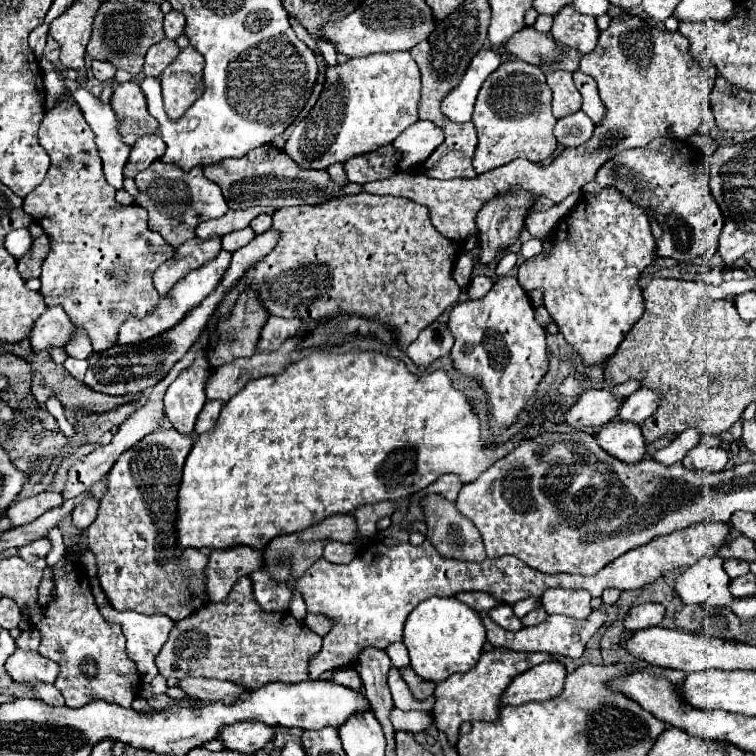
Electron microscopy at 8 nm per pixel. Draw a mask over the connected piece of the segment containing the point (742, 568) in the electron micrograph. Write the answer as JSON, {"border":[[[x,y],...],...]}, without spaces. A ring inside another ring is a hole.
{"border":[[[735,558],[725,559],[724,570],[730,574],[730,578],[736,578],[748,572],[748,562]]]}

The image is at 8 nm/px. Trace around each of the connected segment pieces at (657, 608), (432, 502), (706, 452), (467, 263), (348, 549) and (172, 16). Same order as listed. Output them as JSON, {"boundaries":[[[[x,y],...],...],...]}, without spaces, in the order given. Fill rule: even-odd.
{"boundaries":[[[[646,602],[628,610],[628,614],[624,616],[624,626],[628,630],[644,630],[650,626],[658,626],[662,618],[664,618],[664,606]]],[[[422,496],[420,506],[424,510],[424,522],[428,526],[426,536],[432,540],[432,544],[442,556],[456,558],[456,560],[474,560],[474,562],[484,560],[486,552],[484,552],[484,542],[480,540],[478,528],[468,518],[460,516],[460,512],[456,512],[454,502],[444,500],[444,496]]],[[[698,442],[688,452],[688,456],[684,456],[684,460],[682,460],[682,464],[686,468],[706,470],[706,472],[720,472],[720,470],[724,470],[726,462],[728,462],[728,454],[722,448],[708,446],[704,442]]],[[[462,252],[454,264],[454,278],[460,288],[468,288],[472,280],[472,268],[474,268],[474,258],[470,252]]],[[[330,540],[330,542],[324,546],[324,558],[326,558],[328,562],[346,564],[346,562],[350,562],[354,556],[356,556],[356,550],[354,550],[352,544],[344,544],[344,542],[334,542],[334,540]]],[[[170,10],[164,16],[164,32],[166,32],[166,36],[170,40],[176,40],[176,36],[180,36],[182,30],[184,30],[184,14]]]]}

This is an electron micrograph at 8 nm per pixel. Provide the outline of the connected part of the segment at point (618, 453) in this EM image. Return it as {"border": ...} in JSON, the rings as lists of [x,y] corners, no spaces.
{"border":[[[610,420],[608,424],[604,424],[602,430],[596,434],[596,440],[606,452],[622,462],[638,462],[646,454],[646,440],[640,426],[622,420]]]}

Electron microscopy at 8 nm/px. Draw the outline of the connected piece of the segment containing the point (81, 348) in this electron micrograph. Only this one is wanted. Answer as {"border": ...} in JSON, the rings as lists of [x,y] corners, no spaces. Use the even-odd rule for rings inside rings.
{"border":[[[74,326],[74,332],[72,332],[72,342],[68,342],[64,346],[66,354],[68,356],[74,356],[74,358],[88,358],[92,354],[92,344],[88,340],[88,334],[84,334],[82,328],[76,328]]]}

